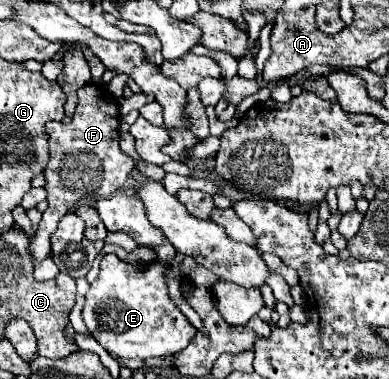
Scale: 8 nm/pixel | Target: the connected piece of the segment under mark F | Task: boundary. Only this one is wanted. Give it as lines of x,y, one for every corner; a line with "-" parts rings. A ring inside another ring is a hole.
87,84
79,92
79,106
69,124
47,122
49,136
49,162
43,170
47,190
47,210
29,244
33,260
43,262
51,254
51,234
55,232
61,216
71,212
79,200
87,196
113,196
123,188
129,172
135,168
133,158
119,150
119,100
99,84

